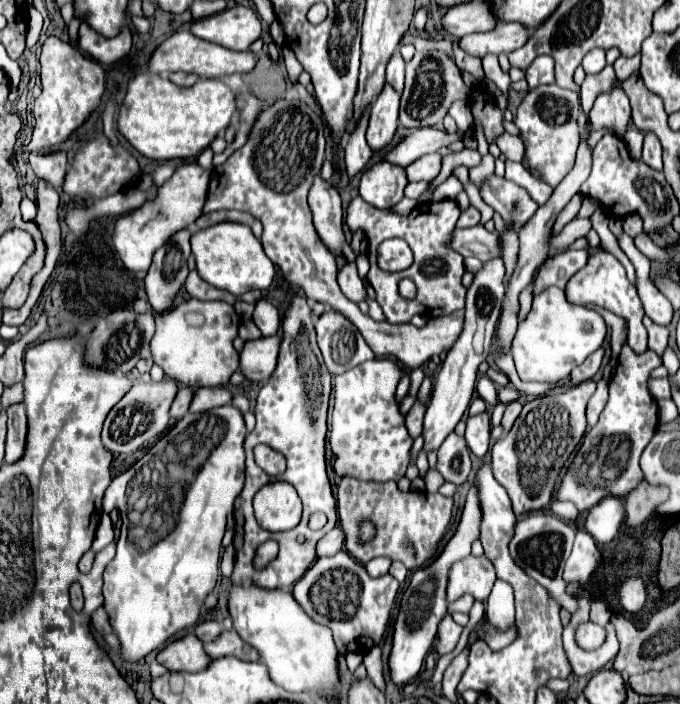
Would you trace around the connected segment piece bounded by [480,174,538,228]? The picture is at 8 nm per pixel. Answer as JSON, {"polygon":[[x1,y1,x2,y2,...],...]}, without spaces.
{"polygon":[[496,174,488,178,480,194,484,202,492,206,494,212,498,212,504,218,504,222,508,222,514,228,522,228,538,210,538,204,530,198,530,194,524,188]]}

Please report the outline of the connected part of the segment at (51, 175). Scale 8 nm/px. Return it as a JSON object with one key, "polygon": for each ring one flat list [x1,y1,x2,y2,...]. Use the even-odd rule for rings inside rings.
{"polygon":[[54,152,54,154,30,154,30,166,34,170,34,174,42,180,46,180,48,184,52,184,54,188,62,188,64,184,64,176,68,172,68,160,64,152]]}

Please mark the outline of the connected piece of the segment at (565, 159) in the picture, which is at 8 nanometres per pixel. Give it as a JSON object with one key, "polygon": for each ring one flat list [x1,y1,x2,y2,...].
{"polygon":[[552,84,530,90,522,100,522,104,518,106,516,116,512,120,518,126,520,138,526,146,522,160,524,168,538,180,550,184,552,188,556,188,564,180,564,176,574,168,576,150,580,144,580,126,578,126,580,112,582,108,578,94]]}

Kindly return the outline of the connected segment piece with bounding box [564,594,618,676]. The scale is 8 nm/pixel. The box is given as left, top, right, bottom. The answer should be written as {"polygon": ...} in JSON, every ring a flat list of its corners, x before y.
{"polygon":[[578,596,578,604,580,610,572,616,570,624,564,626,564,650,568,654,568,660,572,664,572,670,576,676,586,676,586,674,594,674,598,670,602,670,616,654,618,654,618,640,614,634,614,626,612,622,608,622,606,644,602,644,602,648,598,650,584,650,576,644,574,640,574,632,580,624,588,622,588,610,590,610,590,600,586,596]]}

